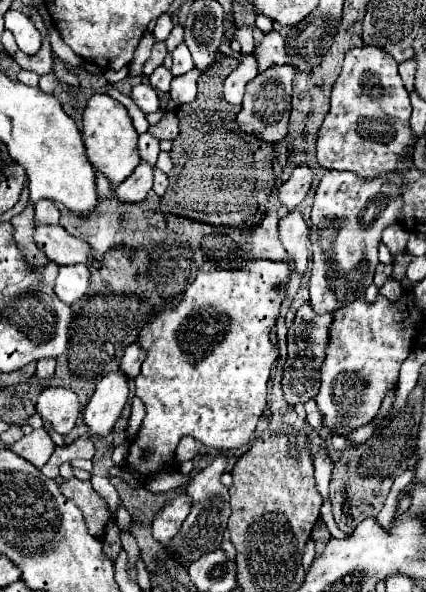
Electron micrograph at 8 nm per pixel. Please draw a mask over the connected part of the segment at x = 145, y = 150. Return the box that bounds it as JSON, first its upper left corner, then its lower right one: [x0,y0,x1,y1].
[138,132,160,165]

